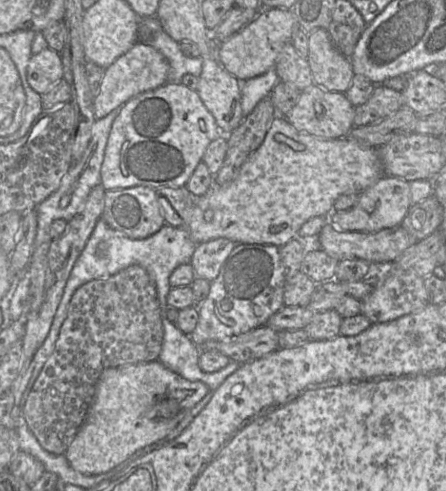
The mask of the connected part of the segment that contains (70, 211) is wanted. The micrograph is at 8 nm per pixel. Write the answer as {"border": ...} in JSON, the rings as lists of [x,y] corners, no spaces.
{"border":[[[118,107],[107,116],[95,120],[92,126],[91,139],[81,158],[72,162],[68,172],[62,178],[59,188],[36,207],[38,225],[34,248],[43,244],[50,244],[53,240],[50,236],[51,224],[58,219],[69,222],[83,210],[91,190],[98,184],[101,184],[101,168],[108,138],[113,122],[121,109],[122,107]]]}

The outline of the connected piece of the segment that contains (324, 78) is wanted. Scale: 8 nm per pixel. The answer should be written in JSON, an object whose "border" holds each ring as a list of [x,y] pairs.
{"border":[[[328,30],[309,33],[308,63],[313,84],[331,92],[345,93],[354,77],[351,60],[332,42]]]}

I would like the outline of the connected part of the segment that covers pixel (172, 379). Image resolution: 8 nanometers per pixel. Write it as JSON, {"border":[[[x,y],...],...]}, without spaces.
{"border":[[[158,360],[106,368],[99,376],[85,419],[65,456],[71,467],[82,474],[106,473],[123,464],[137,450],[165,438],[209,391],[205,383],[187,380]]]}

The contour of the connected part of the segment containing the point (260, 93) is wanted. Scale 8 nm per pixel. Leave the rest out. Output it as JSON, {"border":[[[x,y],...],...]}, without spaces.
{"border":[[[274,68],[260,76],[239,80],[241,108],[244,117],[252,112],[259,101],[270,96],[278,81],[279,77]]]}

